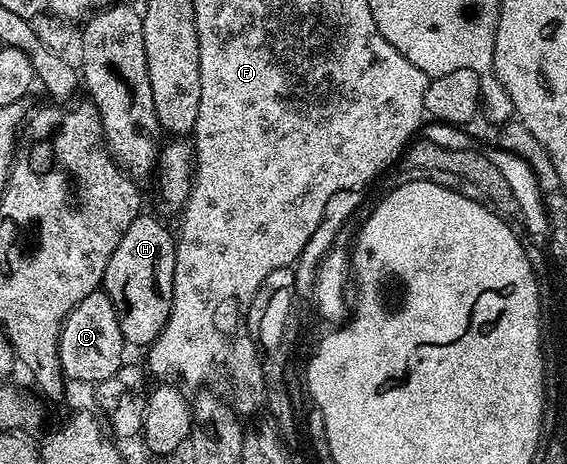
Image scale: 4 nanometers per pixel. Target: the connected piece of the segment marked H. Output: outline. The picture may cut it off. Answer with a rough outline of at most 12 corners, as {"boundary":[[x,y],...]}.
{"boundary":[[139,213],[101,286],[127,344],[170,316],[175,236]]}

